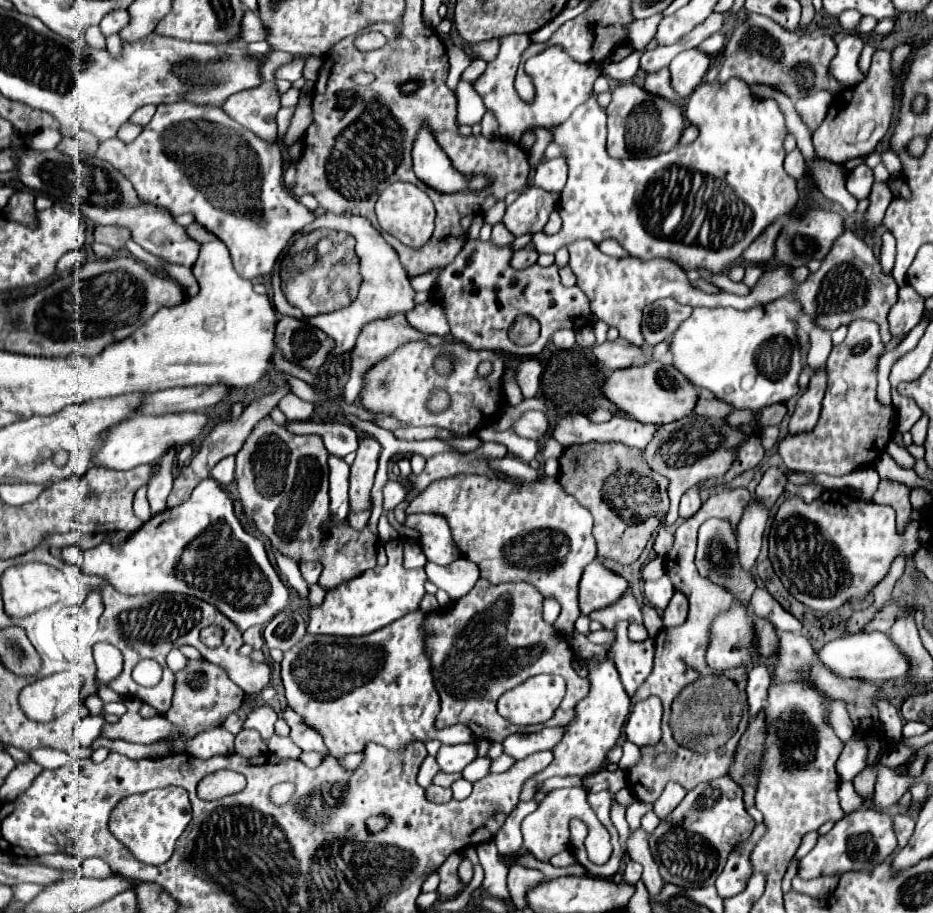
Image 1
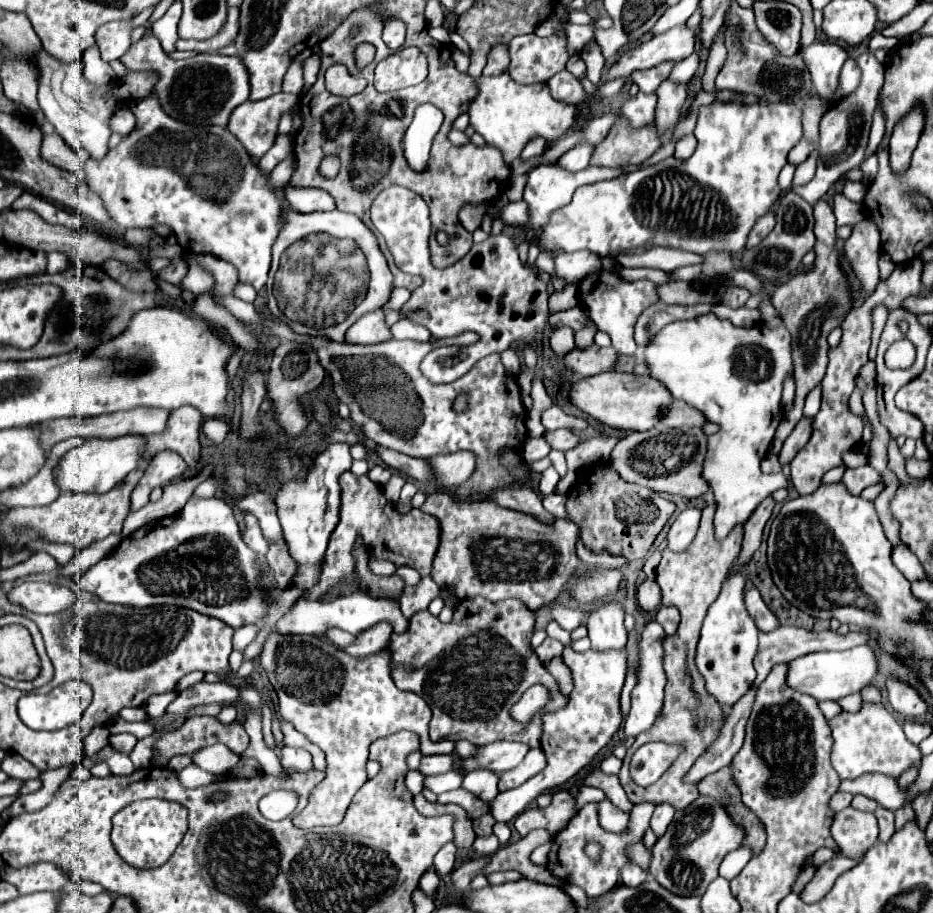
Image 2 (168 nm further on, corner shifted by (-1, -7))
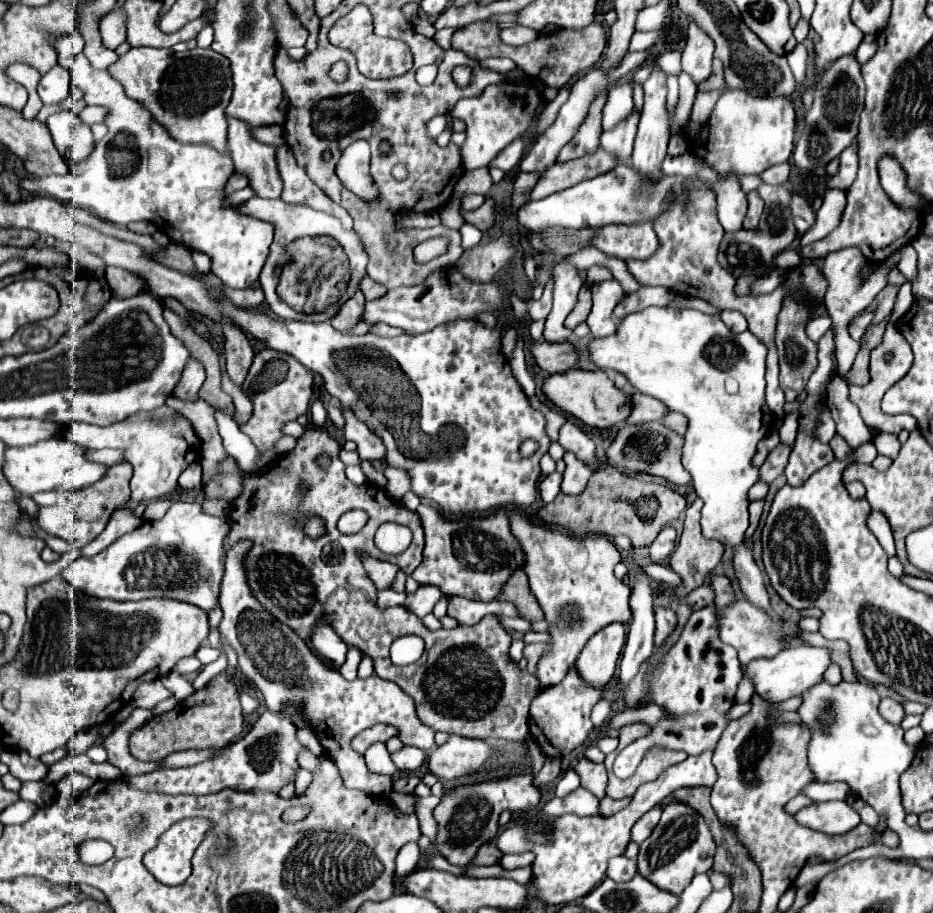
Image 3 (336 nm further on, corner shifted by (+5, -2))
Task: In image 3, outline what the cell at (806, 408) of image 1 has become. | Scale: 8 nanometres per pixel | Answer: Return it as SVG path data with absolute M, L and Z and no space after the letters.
M781 443L779 447L775 447L775 449L769 453L767 461L761 465L761 481L771 483L773 479L777 479L777 477L783 473L785 465L787 465L789 453L791 453L791 447L789 447L789 445L783 445L783 443Z

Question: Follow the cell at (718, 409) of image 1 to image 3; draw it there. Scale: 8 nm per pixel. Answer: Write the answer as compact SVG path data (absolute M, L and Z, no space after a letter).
M633 393L633 397L631 397L631 415L629 415L629 419L627 419L627 423L647 423L647 421L661 421L667 413L669 413L669 409L661 403L661 401L657 401L657 399L653 399L653 397L649 397L649 395L643 395L643 393Z

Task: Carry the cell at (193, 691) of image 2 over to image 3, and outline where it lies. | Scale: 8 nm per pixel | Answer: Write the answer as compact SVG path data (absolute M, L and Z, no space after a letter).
M149 681L149 683L141 683L131 699L133 707L141 707L141 709L153 709L157 703L165 701L173 697L173 693L161 685L161 681Z

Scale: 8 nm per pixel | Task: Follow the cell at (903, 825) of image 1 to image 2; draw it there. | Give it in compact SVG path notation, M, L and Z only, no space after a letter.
M881 806L873 814L877 816L877 822L879 822L879 840L887 842L895 834L895 816L891 810L885 810Z

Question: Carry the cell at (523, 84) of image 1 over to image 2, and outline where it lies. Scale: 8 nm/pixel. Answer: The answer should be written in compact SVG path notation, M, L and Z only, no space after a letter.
M515 36L507 48L511 56L509 72L519 84L547 82L555 72L561 72L569 60L567 38L559 36Z

